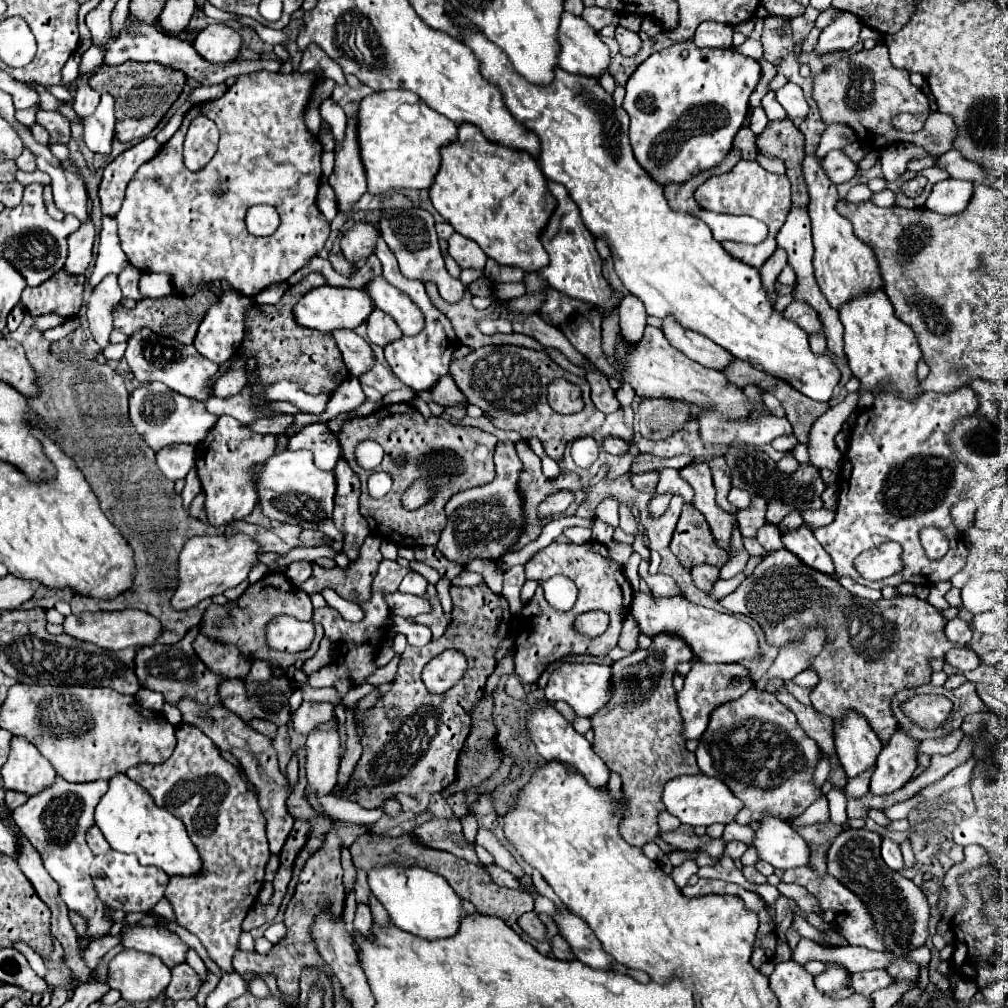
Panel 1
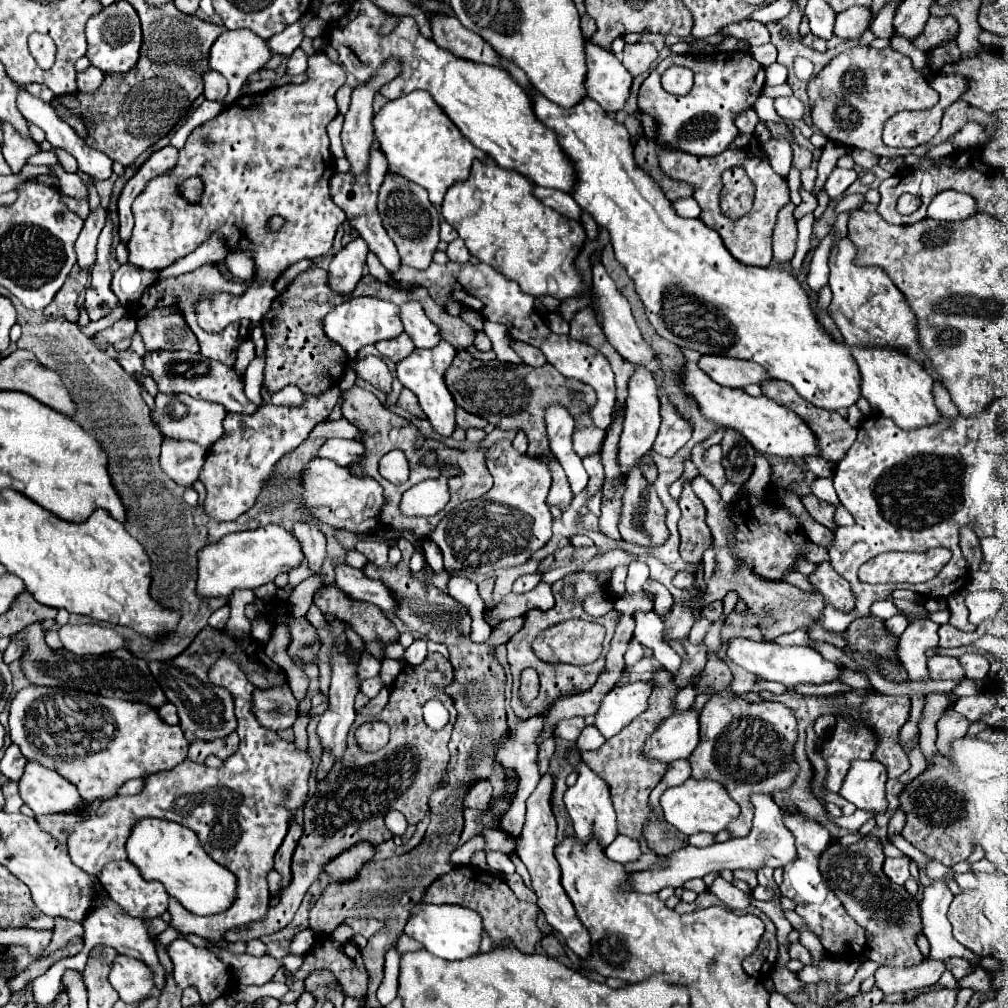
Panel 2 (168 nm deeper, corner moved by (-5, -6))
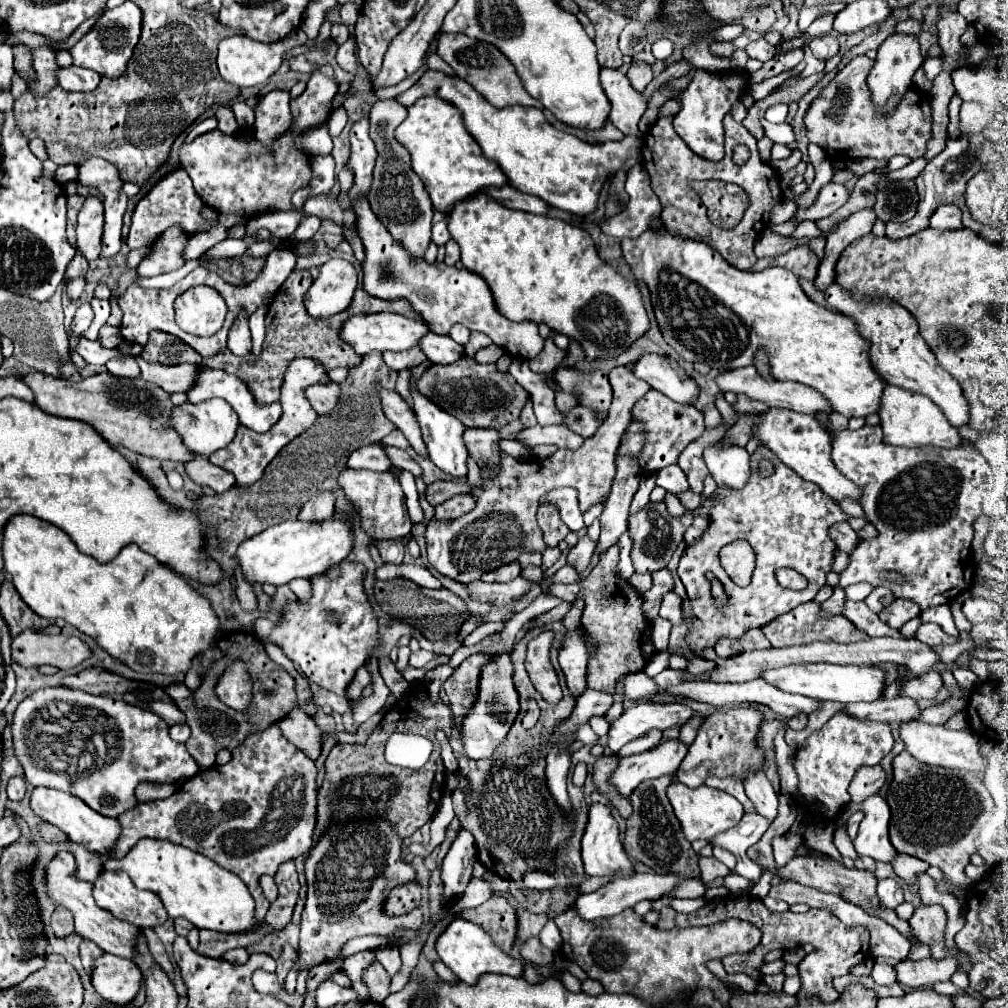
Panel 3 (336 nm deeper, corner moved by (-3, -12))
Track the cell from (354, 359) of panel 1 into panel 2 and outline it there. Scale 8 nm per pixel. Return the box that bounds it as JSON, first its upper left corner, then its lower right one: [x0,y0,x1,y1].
[352,357,392,395]

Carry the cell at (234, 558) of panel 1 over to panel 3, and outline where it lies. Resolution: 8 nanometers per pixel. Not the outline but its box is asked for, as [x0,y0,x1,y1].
[236,515,352,587]

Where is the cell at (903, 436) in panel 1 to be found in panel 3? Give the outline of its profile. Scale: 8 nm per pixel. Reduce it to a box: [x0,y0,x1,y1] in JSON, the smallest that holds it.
[822,425,990,617]

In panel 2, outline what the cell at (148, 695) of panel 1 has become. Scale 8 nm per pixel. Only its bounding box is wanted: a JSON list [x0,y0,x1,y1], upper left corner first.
[158,703,178,725]

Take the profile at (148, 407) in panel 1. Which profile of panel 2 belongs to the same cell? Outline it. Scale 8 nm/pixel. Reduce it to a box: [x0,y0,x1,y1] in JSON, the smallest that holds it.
[152,393,226,449]

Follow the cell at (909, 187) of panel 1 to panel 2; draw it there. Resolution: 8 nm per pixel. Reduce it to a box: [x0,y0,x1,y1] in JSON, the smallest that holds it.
[898,195,920,215]

